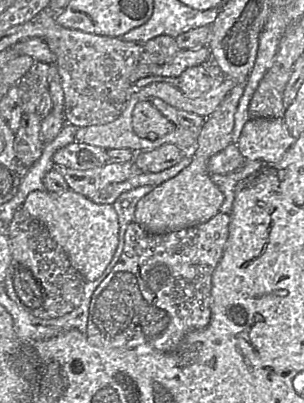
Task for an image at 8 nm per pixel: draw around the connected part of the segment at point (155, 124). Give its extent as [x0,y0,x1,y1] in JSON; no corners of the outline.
[132,100,175,139]

